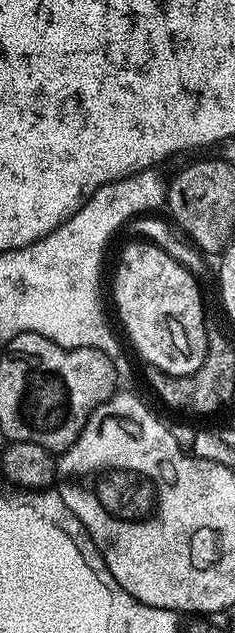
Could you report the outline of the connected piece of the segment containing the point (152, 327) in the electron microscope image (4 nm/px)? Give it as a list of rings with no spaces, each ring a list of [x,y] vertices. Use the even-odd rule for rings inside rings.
[[[144,238],[132,241],[133,244],[121,250],[120,261],[116,264],[116,281],[112,284],[116,312],[145,365],[158,366],[168,375],[190,376],[202,367],[208,356],[210,332],[204,329],[204,300],[200,297],[200,288],[195,278],[166,249],[159,248],[158,243]]]

